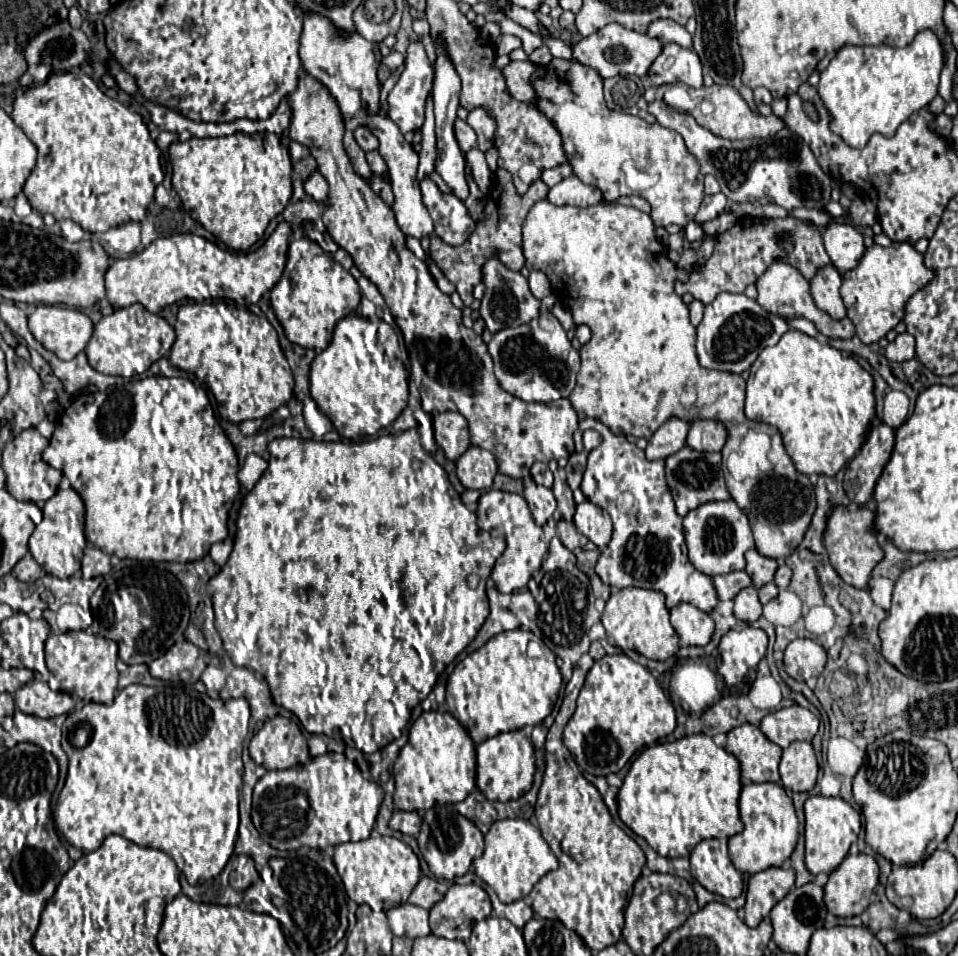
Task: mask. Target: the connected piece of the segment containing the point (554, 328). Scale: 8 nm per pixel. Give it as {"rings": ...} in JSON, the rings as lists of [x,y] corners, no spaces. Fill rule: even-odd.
{"rings":[[[543,312],[529,324],[499,330],[489,342],[489,352],[495,362],[495,376],[499,384],[525,402],[551,402],[567,398],[575,388],[575,376],[579,372],[579,352],[575,350],[573,364],[571,340],[551,312]]]}

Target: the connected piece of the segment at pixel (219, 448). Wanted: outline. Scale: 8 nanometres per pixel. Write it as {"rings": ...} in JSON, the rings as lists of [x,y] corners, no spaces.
{"rings":[[[149,376],[143,380],[127,382],[123,386],[109,386],[105,392],[95,394],[79,394],[73,398],[71,406],[61,414],[57,428],[50,439],[48,447],[42,453],[43,460],[55,469],[61,470],[63,476],[69,478],[71,486],[81,494],[85,502],[85,538],[91,540],[93,546],[107,552],[109,556],[117,558],[133,558],[133,560],[151,560],[151,562],[193,562],[201,560],[211,544],[223,542],[227,538],[227,516],[233,506],[233,500],[239,494],[239,462],[235,448],[231,446],[229,438],[221,430],[219,422],[215,420],[213,408],[209,404],[207,392],[187,378],[165,378],[165,376]]]}

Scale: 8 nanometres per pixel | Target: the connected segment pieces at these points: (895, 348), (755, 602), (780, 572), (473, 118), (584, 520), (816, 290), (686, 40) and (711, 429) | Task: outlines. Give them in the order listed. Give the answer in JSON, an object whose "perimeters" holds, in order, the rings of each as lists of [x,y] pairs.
{"perimeters":[[[[907,332],[899,334],[887,348],[885,348],[885,356],[891,362],[903,362],[903,360],[911,360],[915,358],[915,338]]],[[[747,586],[733,598],[733,614],[737,620],[743,622],[755,622],[761,616],[761,602],[757,598],[757,588]]],[[[779,560],[779,568],[777,568],[777,572],[775,572],[773,582],[775,582],[779,588],[787,588],[789,582],[791,582],[791,568],[789,568],[783,560]]],[[[475,108],[469,112],[467,116],[467,124],[475,130],[477,134],[477,148],[481,152],[489,150],[493,146],[493,134],[495,134],[495,120],[483,110],[483,108]]],[[[585,500],[583,504],[577,504],[575,528],[599,548],[607,546],[607,542],[611,540],[611,530],[613,530],[609,514],[589,500]]],[[[823,266],[815,278],[811,278],[811,296],[815,300],[815,306],[825,310],[829,316],[841,320],[845,318],[845,306],[839,296],[841,288],[841,274],[835,266]]],[[[655,20],[651,26],[649,26],[649,36],[653,38],[659,38],[663,44],[677,44],[681,48],[691,48],[691,34],[685,30],[685,26],[679,26],[677,22],[671,22],[671,20]]],[[[695,420],[689,426],[687,446],[697,452],[719,452],[727,440],[727,430],[717,420]]]]}

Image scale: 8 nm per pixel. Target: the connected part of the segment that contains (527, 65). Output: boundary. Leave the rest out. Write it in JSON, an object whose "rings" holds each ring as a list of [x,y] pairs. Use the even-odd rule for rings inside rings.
{"rings":[[[525,60],[525,62],[509,62],[503,68],[503,76],[507,78],[507,92],[521,102],[535,102],[535,92],[531,82],[537,76],[543,76],[543,68]]]}

